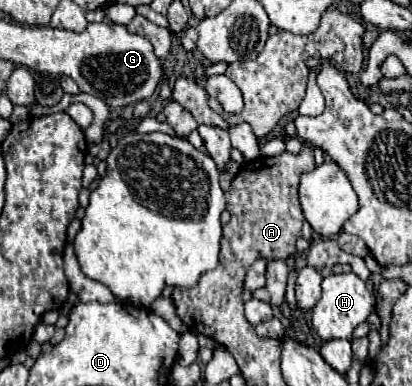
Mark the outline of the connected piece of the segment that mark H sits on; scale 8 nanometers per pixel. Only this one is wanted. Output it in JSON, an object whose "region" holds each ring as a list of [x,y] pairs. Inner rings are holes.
{"region":[[[355,272],[331,274],[323,278],[323,296],[317,306],[311,310],[313,314],[313,328],[323,340],[351,340],[353,330],[367,320],[367,316],[375,312],[375,294],[365,286],[365,282]]]}

